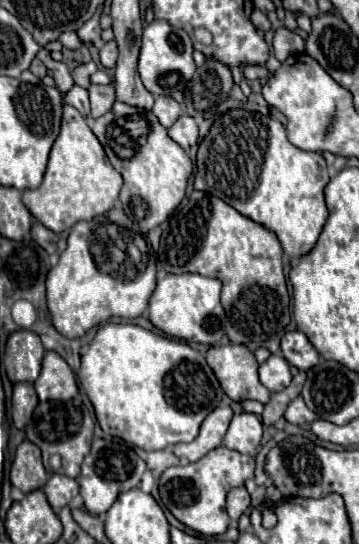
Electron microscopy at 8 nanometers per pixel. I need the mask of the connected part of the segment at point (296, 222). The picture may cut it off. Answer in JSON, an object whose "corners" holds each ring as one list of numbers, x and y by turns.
{"corners":[[228,109,200,141,194,189,216,195,238,213,274,231,290,259,306,255,328,219,324,187,328,183,322,153,294,147,278,119,244,109]]}

